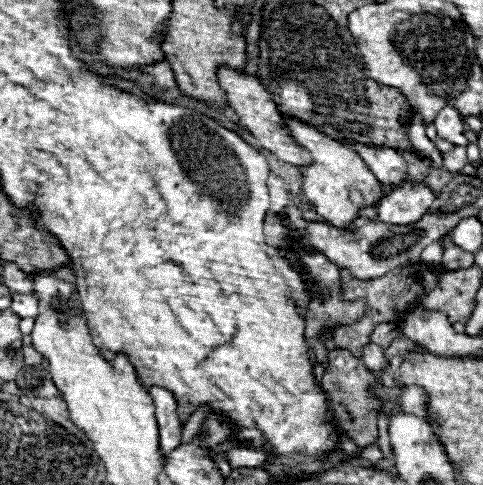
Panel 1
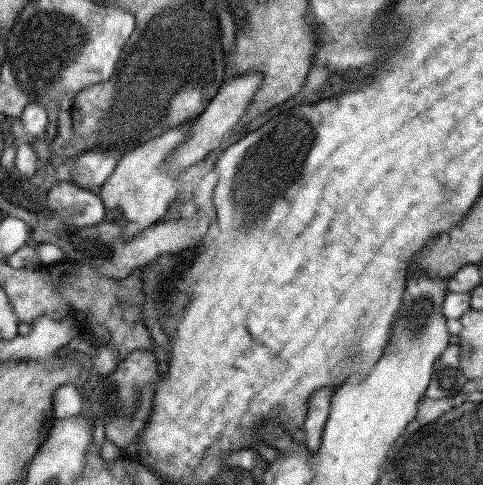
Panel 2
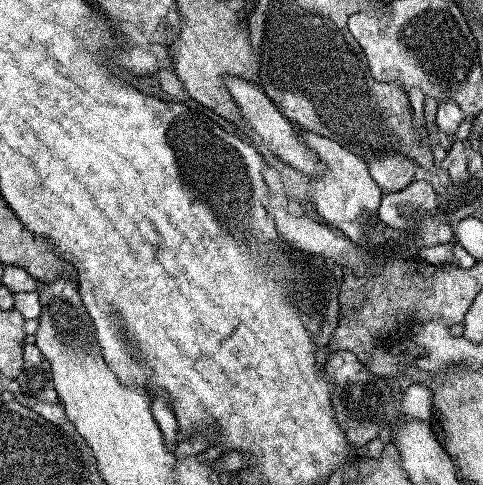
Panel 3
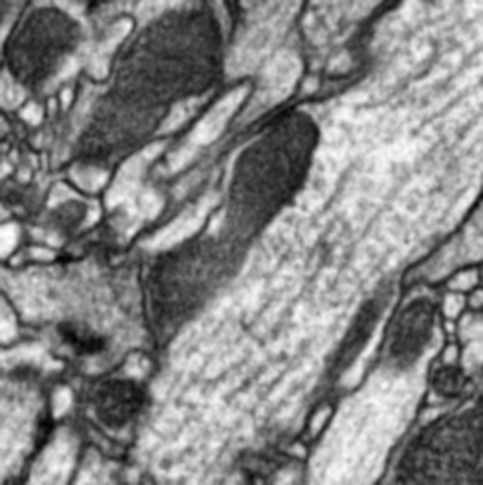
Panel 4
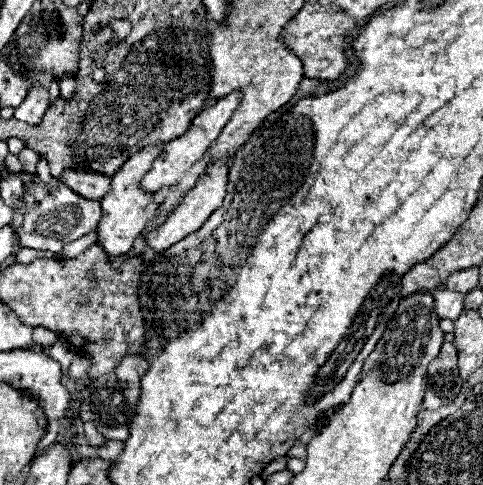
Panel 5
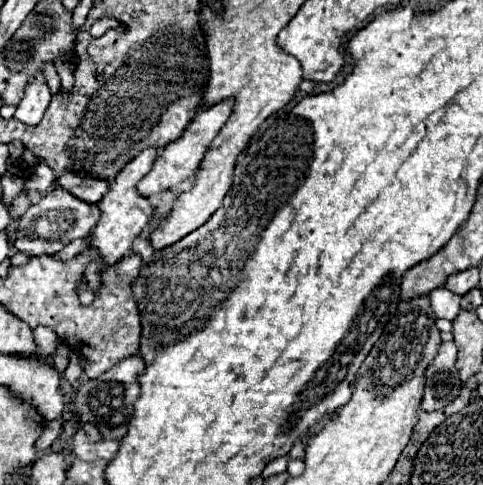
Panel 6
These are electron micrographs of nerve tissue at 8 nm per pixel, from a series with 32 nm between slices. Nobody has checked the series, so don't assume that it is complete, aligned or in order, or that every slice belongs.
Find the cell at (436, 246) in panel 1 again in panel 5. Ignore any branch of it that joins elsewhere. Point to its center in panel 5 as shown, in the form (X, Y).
(25, 256)

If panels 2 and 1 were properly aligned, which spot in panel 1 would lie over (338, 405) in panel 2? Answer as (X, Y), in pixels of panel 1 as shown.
(144, 405)

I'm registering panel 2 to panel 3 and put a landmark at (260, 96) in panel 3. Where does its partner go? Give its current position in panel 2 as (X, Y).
(222, 96)

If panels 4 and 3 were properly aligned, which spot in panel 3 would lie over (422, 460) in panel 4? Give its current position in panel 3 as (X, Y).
(60, 460)

